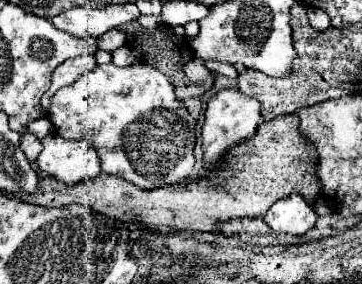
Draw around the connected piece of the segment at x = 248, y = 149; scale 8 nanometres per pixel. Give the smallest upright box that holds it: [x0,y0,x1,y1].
[20,115,320,231]

